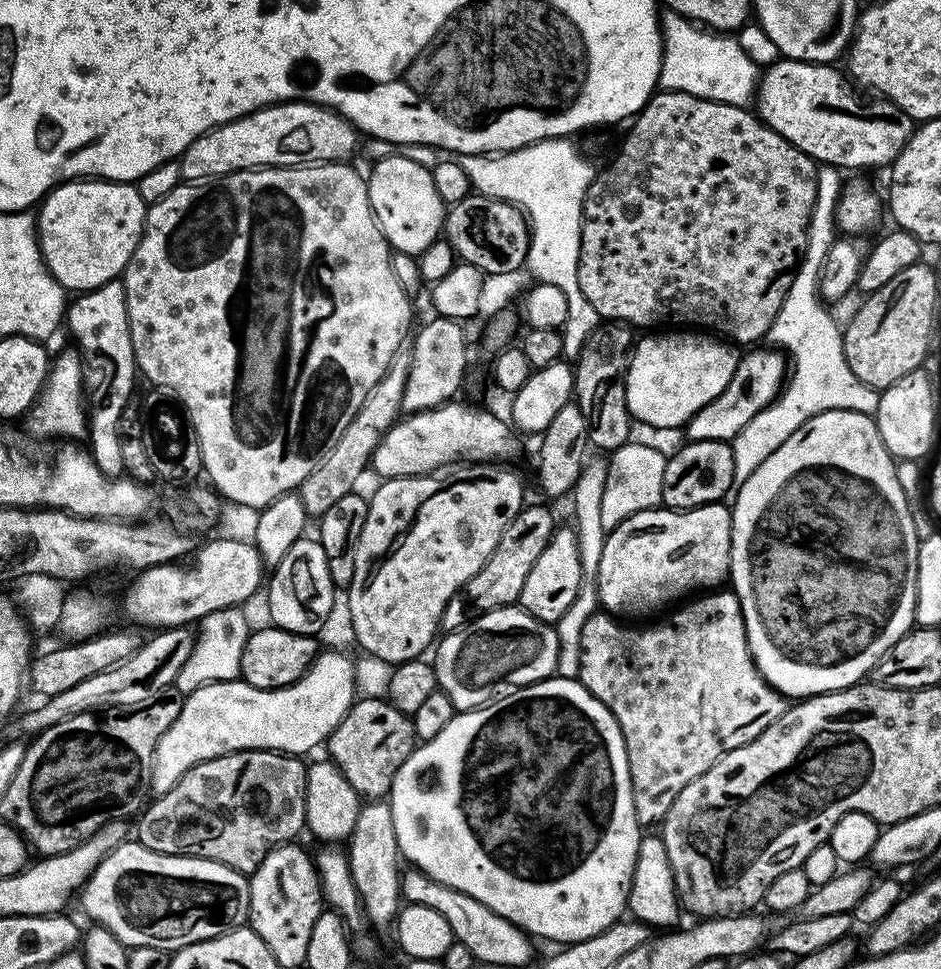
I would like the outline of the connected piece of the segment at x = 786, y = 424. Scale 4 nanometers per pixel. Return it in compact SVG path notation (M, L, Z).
M809 233L808 244L799 264L793 273L792 284L787 296L768 331L767 339L777 349L790 357L790 379L772 403L768 404L731 441L734 454L734 474L736 480L745 480L766 460L770 458L794 430L798 430L812 416L830 410L850 410L851 412L875 413L880 392L866 386L850 370L844 353L844 337L841 325L836 325L834 317L828 313L829 305L824 303L818 293L818 280L826 254L837 240L834 234Z

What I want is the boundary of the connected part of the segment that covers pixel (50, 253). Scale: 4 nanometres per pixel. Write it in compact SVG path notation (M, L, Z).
M77 178L63 181L49 192L37 211L37 239L51 274L66 290L87 292L115 281L129 264L141 234L144 233L148 204L139 187L129 181L111 181L103 178Z

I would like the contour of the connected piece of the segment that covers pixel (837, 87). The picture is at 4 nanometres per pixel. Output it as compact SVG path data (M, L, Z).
M776 58L759 77L754 92L755 111L786 142L798 146L821 165L837 170L891 165L912 136L912 117L879 94L873 95L873 100L863 100L855 92L853 81L840 72L832 64Z

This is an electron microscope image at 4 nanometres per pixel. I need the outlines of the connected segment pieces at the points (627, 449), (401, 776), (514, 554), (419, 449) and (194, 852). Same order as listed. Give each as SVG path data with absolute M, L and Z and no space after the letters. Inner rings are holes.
M628 442L613 451L603 473L603 494L598 510L606 532L612 531L630 514L657 507L661 503L662 478L665 476L667 457L642 444Z
M553 675L547 680L540 680L536 684L525 684L522 688L512 688L505 696L489 699L488 703L480 705L478 708L469 708L460 710L453 715L450 722L446 722L446 726L442 726L442 730L438 730L438 734L434 734L434 738L417 743L411 754L406 757L400 764L400 768L396 771L396 776L392 780L390 791L390 807L392 809L392 819L396 821L396 841L400 847L403 859L408 860L413 869L419 870L427 874L431 880L438 881L439 884L450 886L459 892L470 894L474 898L478 898L478 902L482 902L490 910L494 910L502 918L506 918L511 924L516 924L525 932L533 937L541 936L544 940L561 940L561 945L567 946L576 944L580 940L586 938L594 938L594 934L602 934L615 924L617 920L625 915L628 907L628 891L631 886L632 876L635 873L636 859L639 857L639 844L642 837L642 825L636 816L636 807L634 806L634 794L632 793L632 779L630 778L630 766L628 765L628 755L626 754L626 746L622 738L622 730L618 726L618 722L614 718L614 714L607 706L598 698L594 698L594 694L590 694L590 690L586 690L586 686L579 679L568 679L560 675ZM472 828L493 828L496 832L504 832L504 836L499 836L496 832L475 832ZM508 847L508 853L496 852L499 848Z
M527 505L512 520L510 526L504 528L498 540L498 546L492 557L484 564L477 576L473 576L466 585L466 593L476 603L477 613L488 612L492 608L512 606L519 601L520 591L526 576L530 574L535 562L552 538L556 528L551 512L544 506Z
M447 402L445 404L440 404L436 408L426 409L424 411L414 412L405 415L403 418L397 419L394 424L388 429L387 432L383 433L380 437L380 443L374 448L370 468L373 472L376 471L380 478L395 478L397 476L423 476L429 472L437 471L444 464L450 464L453 462L492 462L497 458L504 458L504 455L512 448L512 432L513 429L510 424L506 421L499 421L498 418L488 411L487 407L480 406L480 408L471 408L468 404L456 404L457 402Z
M246 748L239 752L228 752L225 756L219 756L213 760L204 760L200 764L195 764L189 772L185 772L183 778L179 780L169 792L161 792L155 797L156 801L145 807L139 813L140 821L137 822L136 828L134 824L135 839L142 846L146 846L150 850L154 850L158 854L166 854L167 856L197 856L198 858L206 858L214 862L222 862L231 868L238 868L245 874L255 872L258 865L262 862L262 858L266 858L266 854L271 848L275 848L281 844L286 844L297 839L296 835L301 831L305 831L306 814L306 784L307 784L307 767L305 761L299 755L285 754L283 752L273 752L262 748Z

